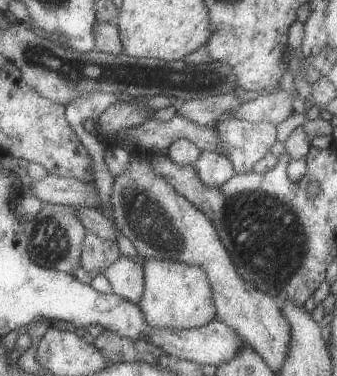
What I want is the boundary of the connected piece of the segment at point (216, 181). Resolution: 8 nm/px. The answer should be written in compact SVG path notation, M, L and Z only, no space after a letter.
M201 151L195 169L200 180L211 187L219 187L227 183L236 174L228 157L208 151Z

